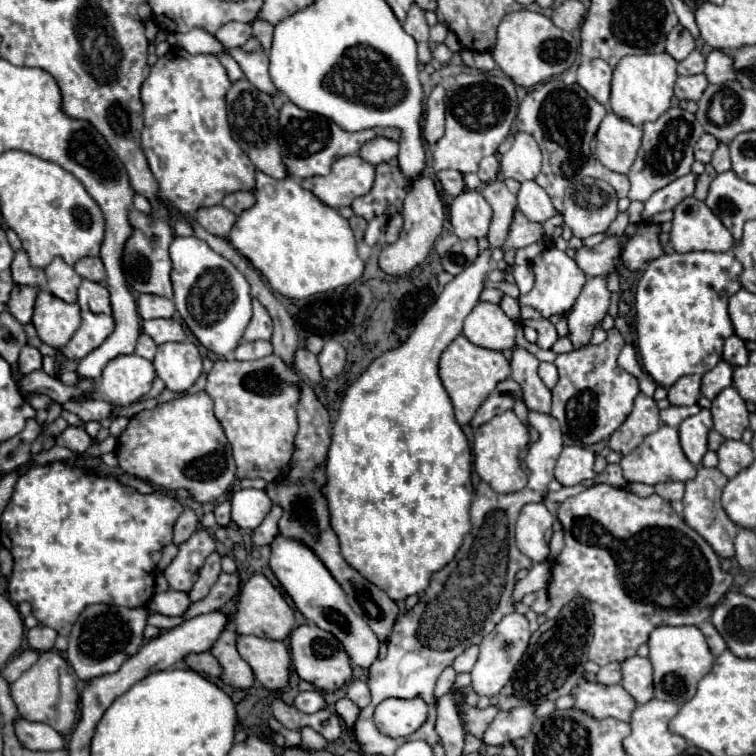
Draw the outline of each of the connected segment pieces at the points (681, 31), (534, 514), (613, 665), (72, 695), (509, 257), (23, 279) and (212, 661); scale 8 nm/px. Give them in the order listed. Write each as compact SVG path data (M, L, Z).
M682 24L674 26L672 32L670 32L668 38L666 38L666 52L668 52L674 60L680 62L680 60L684 60L692 50L694 50L694 38L692 38L692 34L690 34Z
M526 504L522 508L516 524L516 546L532 562L548 560L552 524L554 516L548 512L544 504Z
M610 662L610 664L602 666L602 668L598 670L596 678L598 678L600 684L606 684L606 686L610 686L610 684L620 684L620 680L622 680L622 678L620 678L620 664L618 664L618 662Z
M42 652L38 662L26 672L22 672L22 676L14 684L10 684L10 694L18 706L20 716L26 720L44 722L54 730L58 730L60 734L66 734L76 722L76 712L78 712L76 680L67 661L58 652Z
M516 210L516 218L514 224L510 226L510 234L504 248L504 260L509 266L514 265L514 257L518 248L528 246L530 242L536 242L540 236L544 234L544 226L538 222L532 222L528 218L524 218L518 210Z
M24 250L16 252L10 268L12 268L12 278L16 284L30 284L30 286L44 286L46 284L44 270L32 268L28 254Z
M210 652L188 654L186 656L186 664L188 664L190 670L194 670L198 674L206 674L210 678L220 678L220 664Z

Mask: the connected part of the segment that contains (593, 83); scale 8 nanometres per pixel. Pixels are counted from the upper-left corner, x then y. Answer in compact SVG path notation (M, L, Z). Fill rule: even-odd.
M604 60L582 62L578 66L578 84L604 106L608 106L610 102L610 82L612 82L612 68Z

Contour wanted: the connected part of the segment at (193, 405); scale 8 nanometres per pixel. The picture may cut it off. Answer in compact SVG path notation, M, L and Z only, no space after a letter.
M206 392L174 398L132 416L118 438L116 456L124 472L150 480L164 490L186 488L202 504L224 498L236 480L232 446L212 412L212 400Z

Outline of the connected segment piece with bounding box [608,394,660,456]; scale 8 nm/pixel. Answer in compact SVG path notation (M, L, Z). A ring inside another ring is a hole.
M638 394L634 400L634 410L626 418L626 422L610 436L608 446L610 450L626 456L630 454L642 440L656 432L660 428L660 416L658 416L658 406L654 398L648 398L644 394Z

